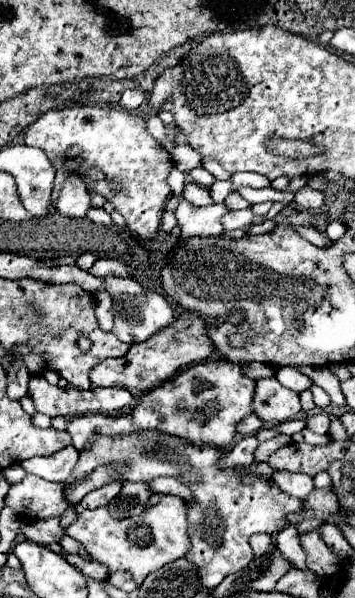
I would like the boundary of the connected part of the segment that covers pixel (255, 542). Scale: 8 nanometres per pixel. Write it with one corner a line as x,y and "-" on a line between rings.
252,535
250,537
250,547
256,557
262,557
264,553
270,551
272,547
272,537
270,535

